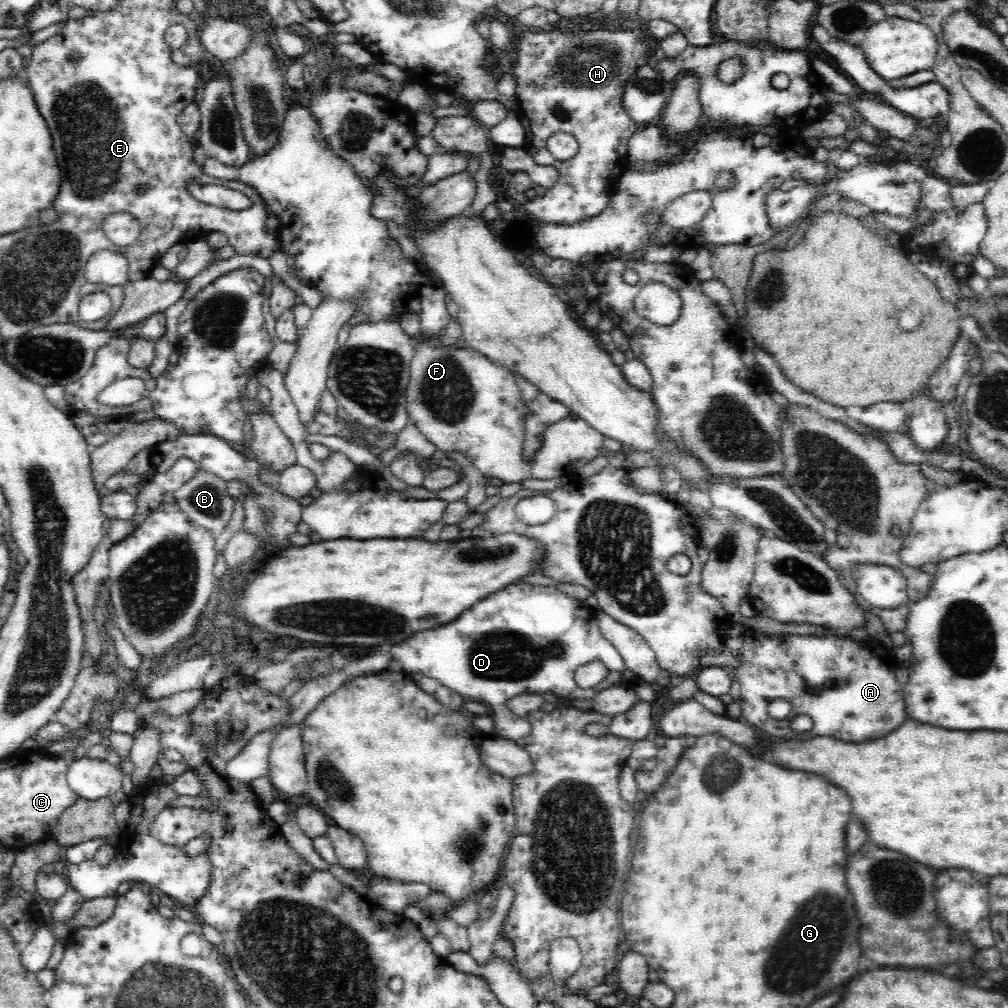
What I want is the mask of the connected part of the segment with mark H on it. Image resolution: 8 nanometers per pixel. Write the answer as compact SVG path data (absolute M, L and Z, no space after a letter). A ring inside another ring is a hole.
M558 30L554 32L526 32L518 36L518 60L512 66L510 58L500 58L502 64L498 66L500 72L516 72L516 115L524 127L524 149L532 156L538 166L551 166L556 170L556 182L549 187L534 183L527 172L512 174L508 184L510 198L516 205L523 206L538 221L550 224L577 224L588 217L597 216L604 212L608 200L614 193L620 176L628 170L629 138L640 127L635 123L627 111L622 107L622 94L625 85L633 78L639 68L646 63L652 63L646 50L640 42L632 36L632 32L608 32L598 30L590 34L580 34L574 38L564 38ZM556 132L571 134L579 145L579 152L566 161L558 161L547 148L548 138ZM534 188L538 196L533 201L524 199L524 191Z

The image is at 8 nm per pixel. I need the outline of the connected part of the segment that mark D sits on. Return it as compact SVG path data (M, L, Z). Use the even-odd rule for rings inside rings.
M523 582L511 584L500 591L494 592L494 594L486 596L484 599L480 599L474 606L460 614L458 619L444 624L443 627L418 631L411 638L396 643L389 652L377 652L356 661L346 662L341 671L334 669L327 675L318 675L316 678L304 683L289 699L289 716L287 719L284 719L280 725L270 728L268 732L256 734L242 748L242 752L228 762L228 777L249 784L256 778L269 777L269 744L276 731L294 723L303 723L304 715L308 715L313 708L316 708L317 704L320 704L321 700L324 700L325 696L332 694L346 679L352 678L354 675L376 674L384 671L388 668L392 658L402 662L401 670L408 675L420 673L422 676L437 680L446 688L450 688L463 696L465 700L479 703L488 702L495 712L493 718L494 729L491 737L513 741L528 736L531 728L526 718L514 716L506 710L504 701L508 700L508 698L524 693L541 694L548 690L554 692L559 698L568 696L570 700L574 700L574 698L593 698L596 693L605 688L622 684L622 674L626 672L627 668L619 652L600 635L597 624L597 611L580 604L581 601L578 599L572 599L568 595L558 592L556 587L548 588L548 586L554 586L554 584L549 582L542 582L540 585ZM594 661L600 661L606 667L606 676L590 688L578 686L574 678L576 670L580 666L586 666L586 664Z

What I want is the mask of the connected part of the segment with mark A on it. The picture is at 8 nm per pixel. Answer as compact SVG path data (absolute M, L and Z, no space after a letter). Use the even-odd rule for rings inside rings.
M748 630L744 666L736 670L742 684L742 714L751 725L758 726L763 734L779 736L783 739L811 739L817 736L838 738L844 742L862 742L868 738L882 738L894 730L906 714L906 704L900 684L896 682L892 670L882 660L882 650L874 654L869 646L842 635L794 635L768 634ZM774 700L787 700L792 704L791 715L786 720L778 720L768 715L768 706ZM796 716L808 716L812 728L799 732L790 724Z

